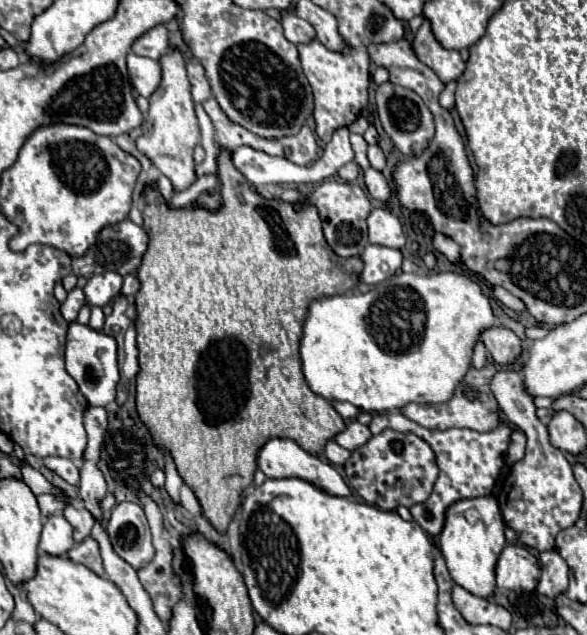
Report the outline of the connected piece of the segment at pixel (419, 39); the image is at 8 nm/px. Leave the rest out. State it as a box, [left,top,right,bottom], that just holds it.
[414,19,464,83]

